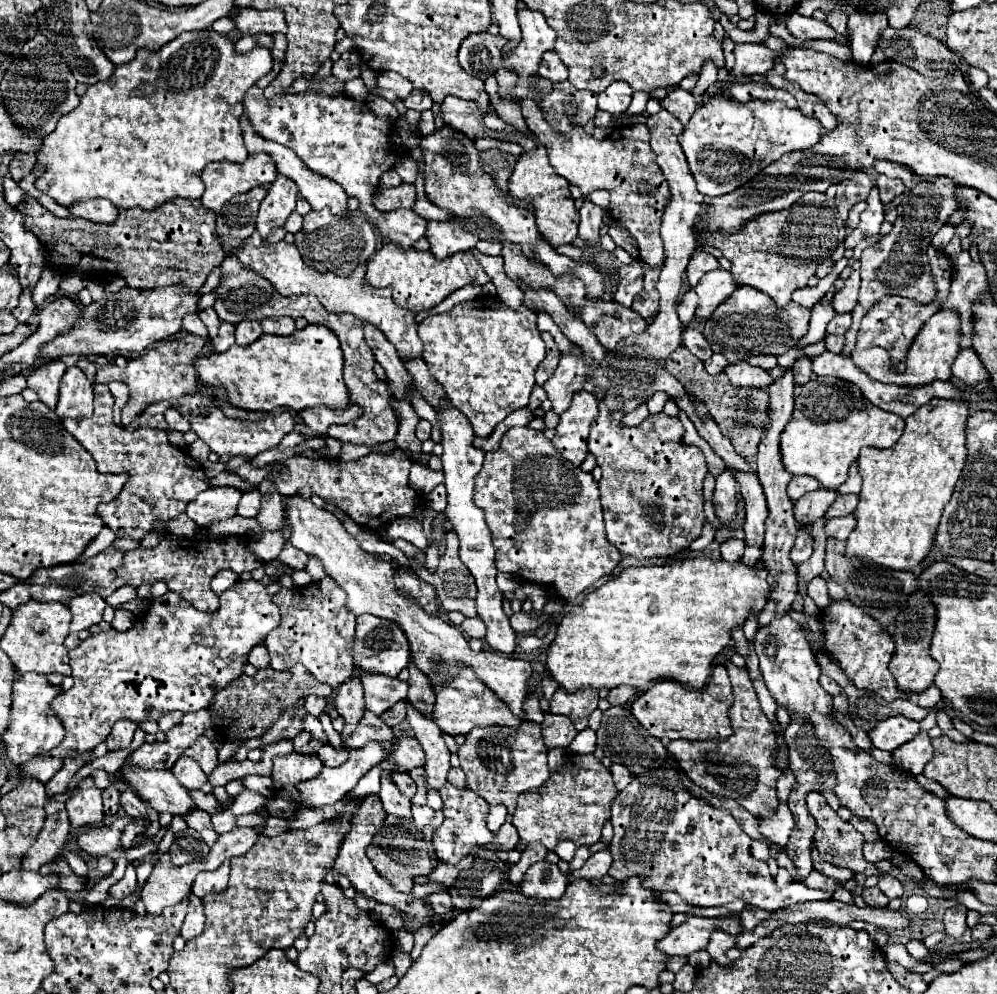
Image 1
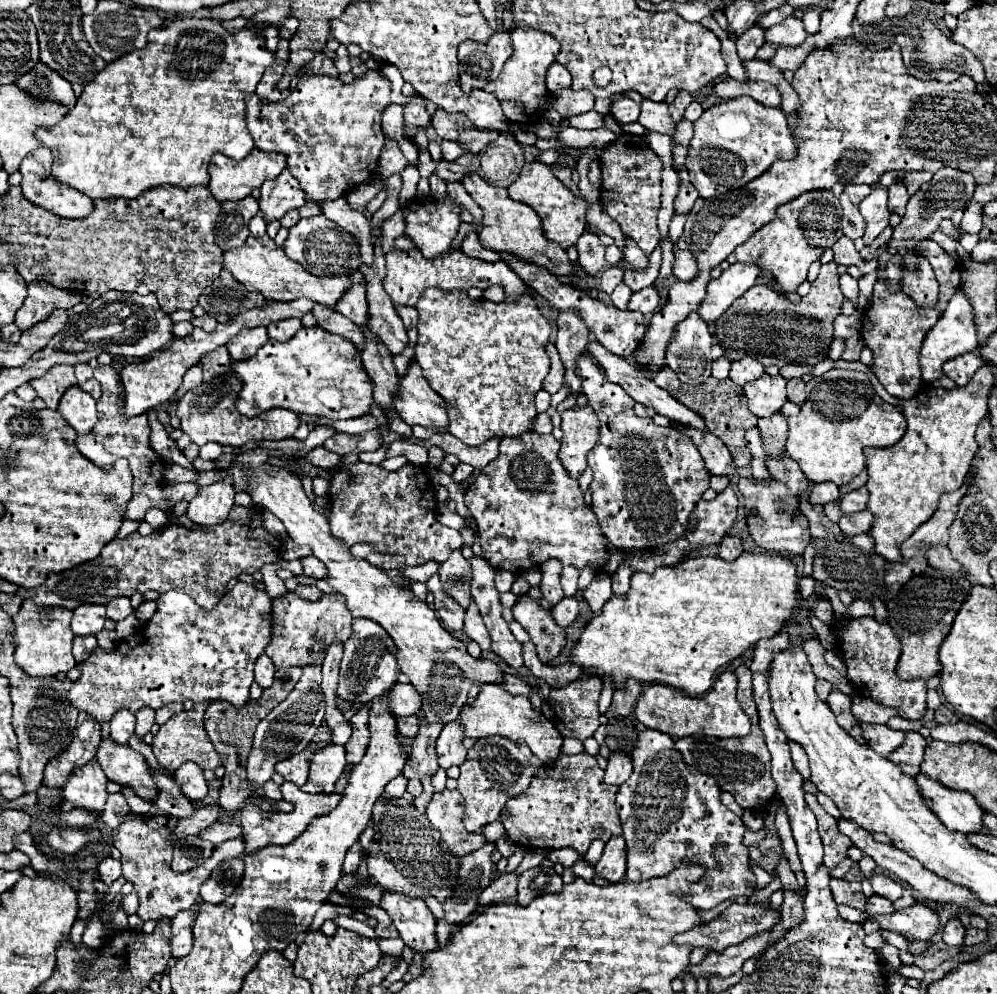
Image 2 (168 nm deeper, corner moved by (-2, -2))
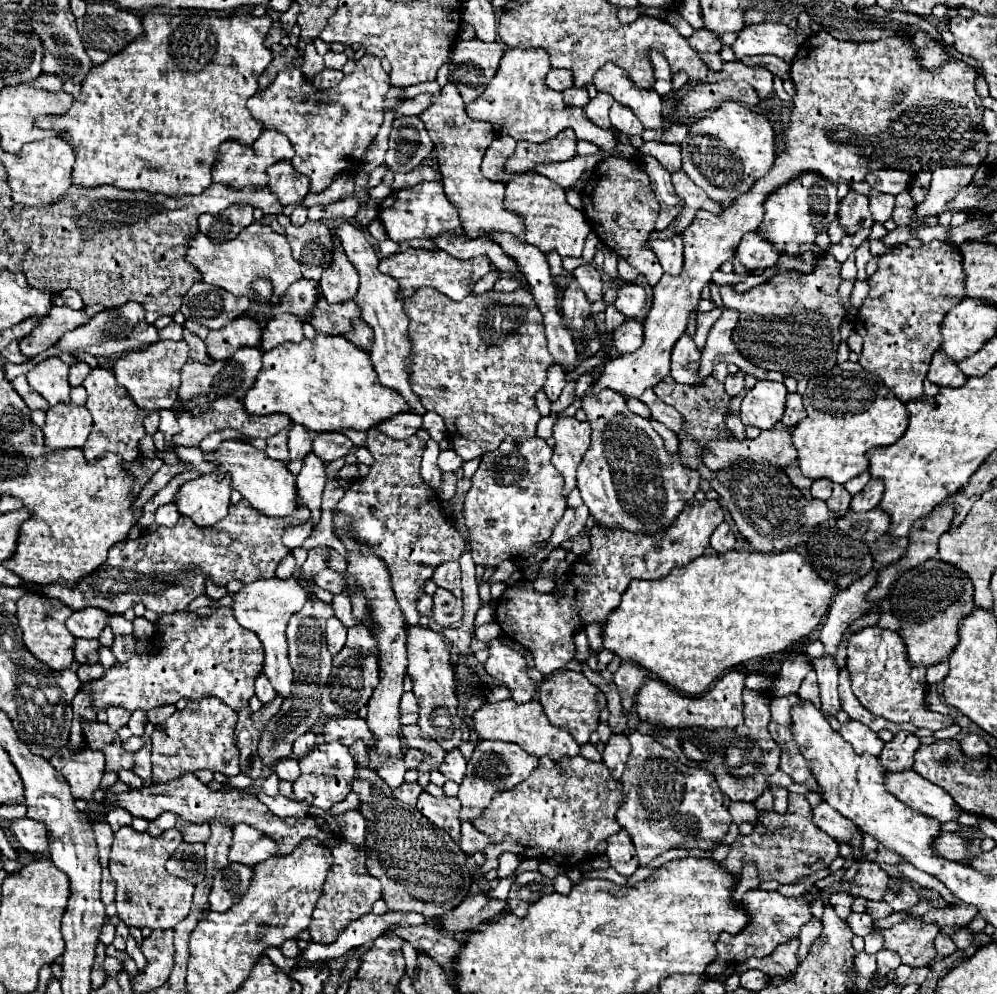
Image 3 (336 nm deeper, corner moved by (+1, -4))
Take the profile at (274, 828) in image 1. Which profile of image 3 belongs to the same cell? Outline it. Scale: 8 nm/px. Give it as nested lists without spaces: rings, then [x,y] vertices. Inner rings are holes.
[[[237,824],[229,860],[241,862],[245,866],[255,866],[257,862],[263,862],[265,858],[277,854],[277,842],[263,834],[257,828],[251,828],[249,824]]]

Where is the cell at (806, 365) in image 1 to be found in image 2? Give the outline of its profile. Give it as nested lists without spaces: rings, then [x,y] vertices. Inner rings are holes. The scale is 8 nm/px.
[[[800,378],[788,380],[788,400],[794,402],[796,406],[802,406],[806,402],[806,392],[804,392],[804,382]]]

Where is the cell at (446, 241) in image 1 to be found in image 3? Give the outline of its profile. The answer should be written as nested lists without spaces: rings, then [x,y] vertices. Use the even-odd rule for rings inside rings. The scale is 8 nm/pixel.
[[[425,182],[413,188],[391,192],[391,196],[387,196],[379,204],[379,220],[393,242],[409,242],[413,238],[435,240],[437,236],[447,232],[453,232],[457,236],[465,234],[459,218],[459,208],[449,202],[441,182]]]

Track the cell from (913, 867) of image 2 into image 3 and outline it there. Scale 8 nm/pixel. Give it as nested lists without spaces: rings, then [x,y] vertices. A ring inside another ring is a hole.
[[[821,802],[819,806],[813,808],[813,822],[837,842],[851,842],[851,838],[859,834],[857,824],[841,816],[827,802]]]

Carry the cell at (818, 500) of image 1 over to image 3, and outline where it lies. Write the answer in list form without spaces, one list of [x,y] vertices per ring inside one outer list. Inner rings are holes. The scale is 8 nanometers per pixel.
[[[827,478],[815,480],[811,486],[811,496],[817,500],[827,500],[831,496],[831,486],[833,486],[833,482],[829,482]]]

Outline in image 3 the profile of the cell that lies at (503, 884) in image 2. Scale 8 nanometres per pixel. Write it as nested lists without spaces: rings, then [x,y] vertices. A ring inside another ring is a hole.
[[[483,892],[469,894],[457,908],[453,908],[445,916],[445,926],[453,932],[463,932],[463,930],[477,930],[479,924],[499,916],[507,908],[505,900],[489,898]]]

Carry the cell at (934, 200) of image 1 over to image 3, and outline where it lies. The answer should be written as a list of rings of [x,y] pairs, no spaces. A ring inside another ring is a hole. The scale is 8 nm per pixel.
[[[973,166],[937,168],[933,172],[933,180],[931,180],[927,198],[919,204],[921,208],[927,208],[927,210],[917,210],[917,208],[913,210],[911,222],[915,222],[915,228],[923,226],[927,216],[939,216],[941,212],[945,212],[947,202],[951,202],[959,190],[963,190],[965,186],[971,184],[975,170],[977,168],[973,168]]]

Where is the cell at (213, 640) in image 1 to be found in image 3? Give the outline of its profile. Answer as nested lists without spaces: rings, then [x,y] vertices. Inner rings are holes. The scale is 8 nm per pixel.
[[[229,606],[217,608],[209,616],[197,616],[195,612],[173,612],[173,614],[163,614],[157,622],[157,634],[151,640],[149,648],[141,654],[133,654],[131,660],[125,664],[115,662],[115,666],[107,668],[103,678],[99,680],[89,680],[83,684],[81,692],[91,696],[93,710],[101,712],[109,706],[121,706],[129,712],[141,708],[141,710],[151,710],[157,706],[165,704],[175,704],[179,698],[189,698],[189,700],[201,700],[205,696],[217,696],[221,698],[227,706],[231,706],[235,712],[243,710],[249,706],[249,698],[255,694],[253,692],[253,682],[257,674],[261,672],[263,666],[263,650],[261,650],[261,640],[257,634],[251,630],[245,630],[233,616],[233,610]]]

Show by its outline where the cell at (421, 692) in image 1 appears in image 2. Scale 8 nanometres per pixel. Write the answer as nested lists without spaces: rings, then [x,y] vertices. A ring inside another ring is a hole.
[[[422,724],[418,736],[414,738],[408,764],[404,766],[404,776],[408,779],[426,778],[438,770],[438,756],[434,750],[436,738],[442,730],[442,724]]]

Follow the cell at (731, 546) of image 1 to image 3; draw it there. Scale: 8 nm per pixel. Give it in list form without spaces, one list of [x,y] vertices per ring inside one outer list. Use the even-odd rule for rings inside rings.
[[[727,524],[717,526],[717,530],[711,534],[711,548],[713,548],[717,554],[725,554],[725,552],[729,552],[729,550],[735,548],[735,536],[733,536],[733,532],[729,530]]]

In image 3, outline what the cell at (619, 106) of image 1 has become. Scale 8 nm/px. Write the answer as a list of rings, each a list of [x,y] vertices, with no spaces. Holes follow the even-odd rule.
[[[615,102],[611,108],[611,124],[625,134],[641,134],[643,132],[643,124],[639,122],[639,118],[633,114],[633,110],[629,106],[621,106],[621,102]]]

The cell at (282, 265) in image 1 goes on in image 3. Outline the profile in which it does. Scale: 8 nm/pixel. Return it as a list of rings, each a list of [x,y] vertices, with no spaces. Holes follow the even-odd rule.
[[[259,222],[249,224],[245,230],[241,230],[241,234],[235,240],[229,240],[223,244],[213,244],[211,240],[207,240],[205,234],[197,234],[193,240],[189,240],[187,256],[189,256],[189,262],[193,262],[201,272],[203,282],[221,286],[235,296],[247,296],[255,302],[261,302],[263,306],[275,306],[283,298],[283,294],[289,290],[289,286],[303,278],[299,274],[299,264],[291,256],[287,238],[281,234],[275,234],[269,226],[263,226]],[[259,278],[265,278],[273,284],[273,294],[269,302],[263,300],[251,286]]]

